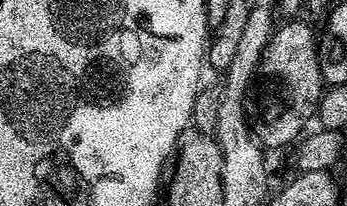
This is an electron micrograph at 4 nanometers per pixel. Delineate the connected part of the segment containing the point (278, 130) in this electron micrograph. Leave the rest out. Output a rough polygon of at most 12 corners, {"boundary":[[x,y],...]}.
{"boundary":[[308,20],[278,24],[249,128],[266,150],[314,120],[323,82]]}

